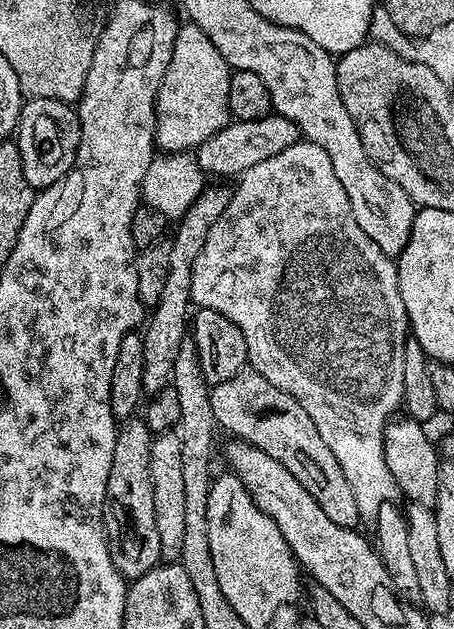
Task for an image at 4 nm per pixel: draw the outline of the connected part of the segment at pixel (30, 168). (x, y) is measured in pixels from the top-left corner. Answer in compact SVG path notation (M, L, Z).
M28 98L19 113L17 145L25 180L36 192L57 184L71 171L81 140L79 115L68 103L52 98Z

